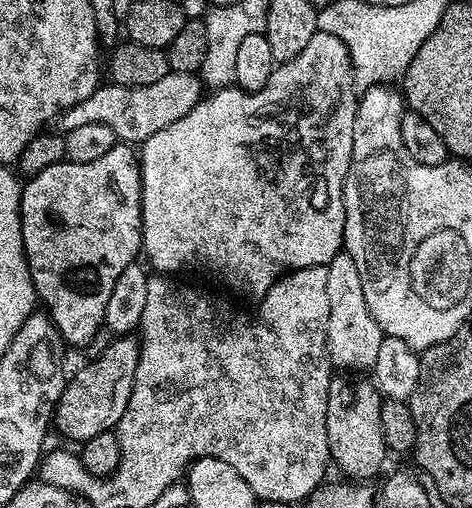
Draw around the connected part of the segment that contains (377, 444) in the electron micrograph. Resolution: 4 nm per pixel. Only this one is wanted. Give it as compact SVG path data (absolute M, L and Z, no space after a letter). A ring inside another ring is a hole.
M338 373L330 380L326 414L330 457L333 466L336 465L344 474L351 475L351 477L346 476L351 480L370 481L388 457L380 423L382 402L382 395L369 378L355 377L350 373Z

